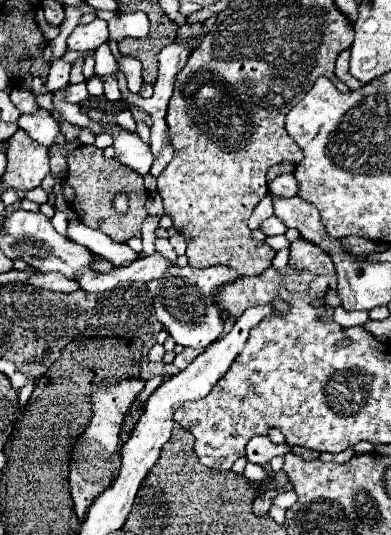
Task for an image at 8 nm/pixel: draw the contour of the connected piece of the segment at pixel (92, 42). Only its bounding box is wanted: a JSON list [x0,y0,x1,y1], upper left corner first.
[67,18,107,52]

